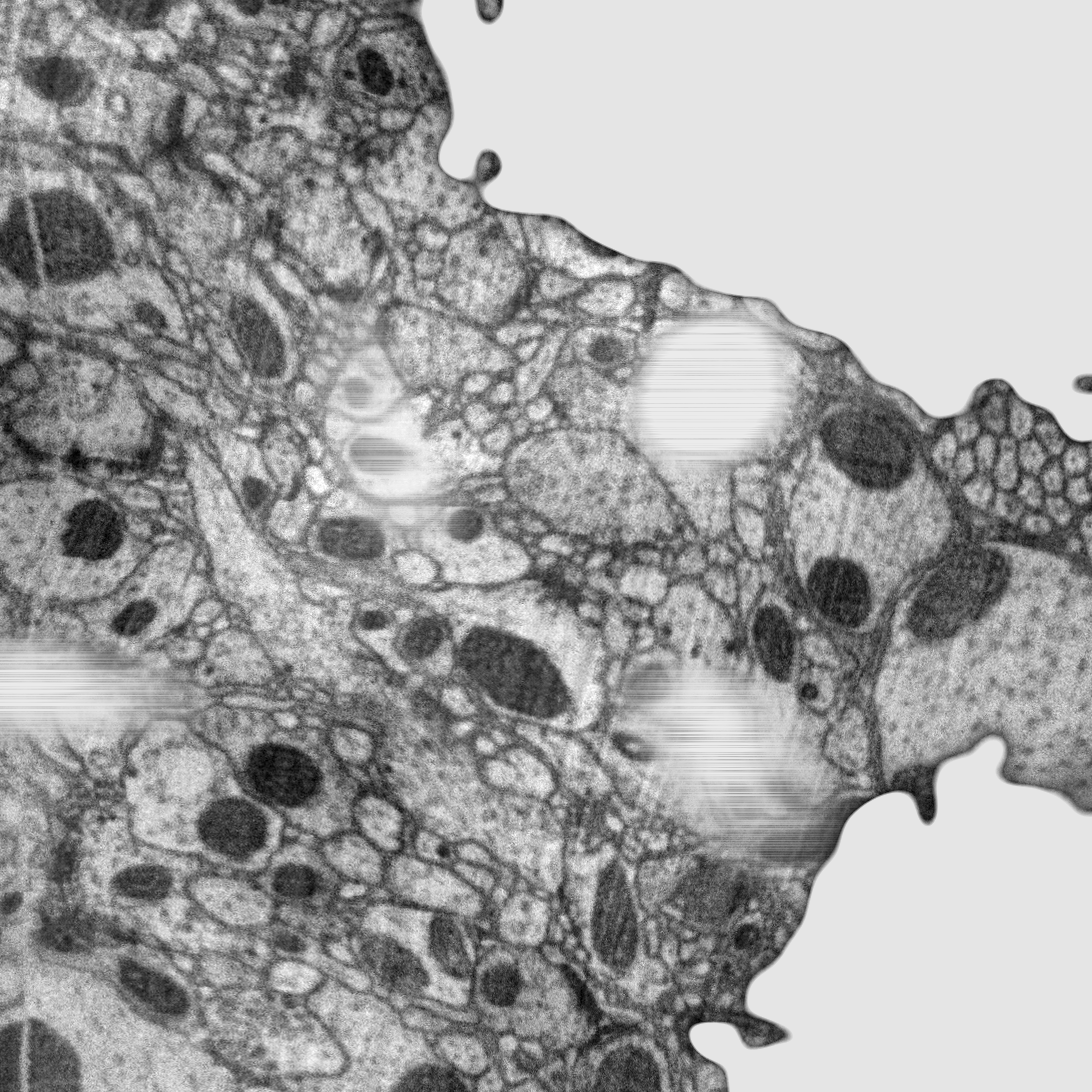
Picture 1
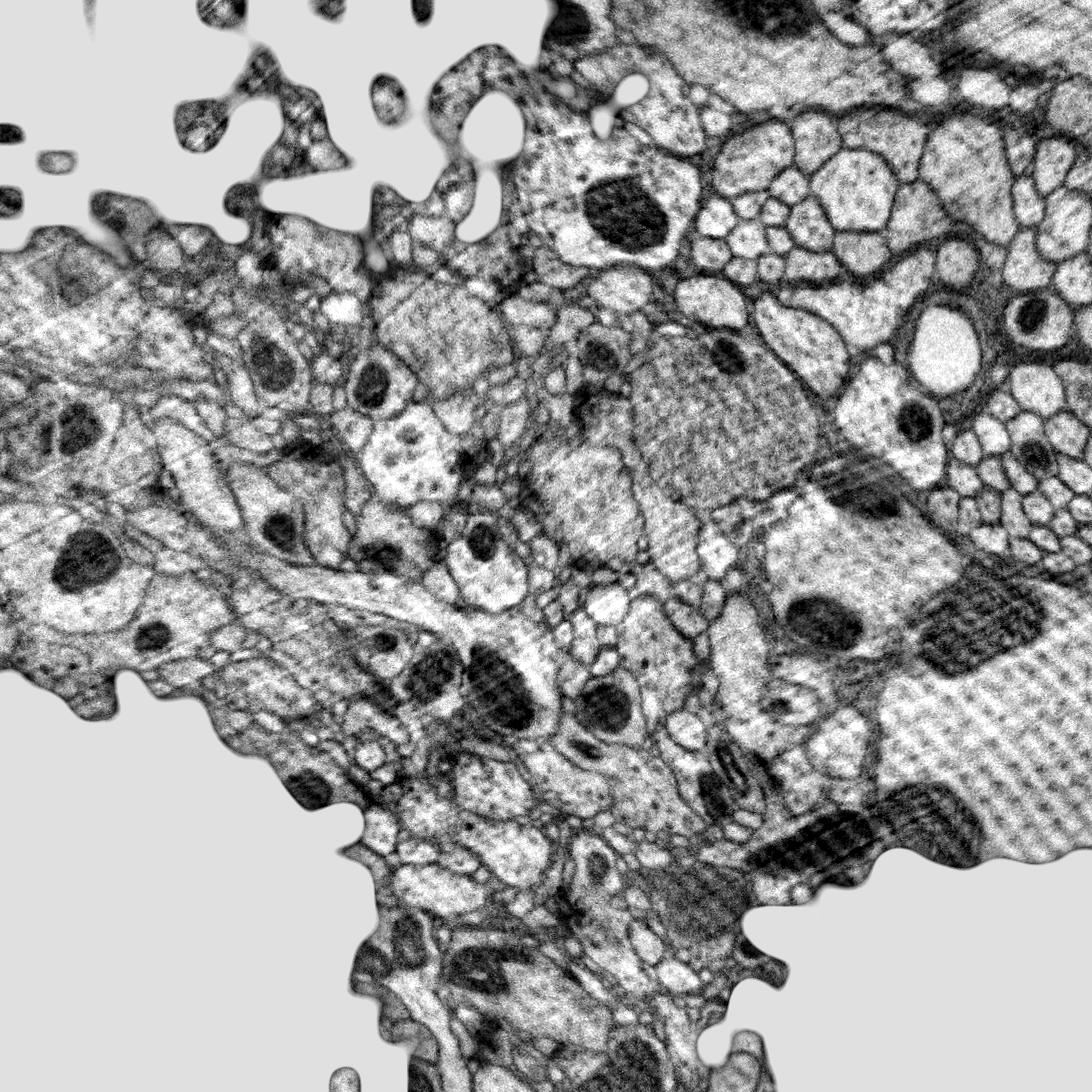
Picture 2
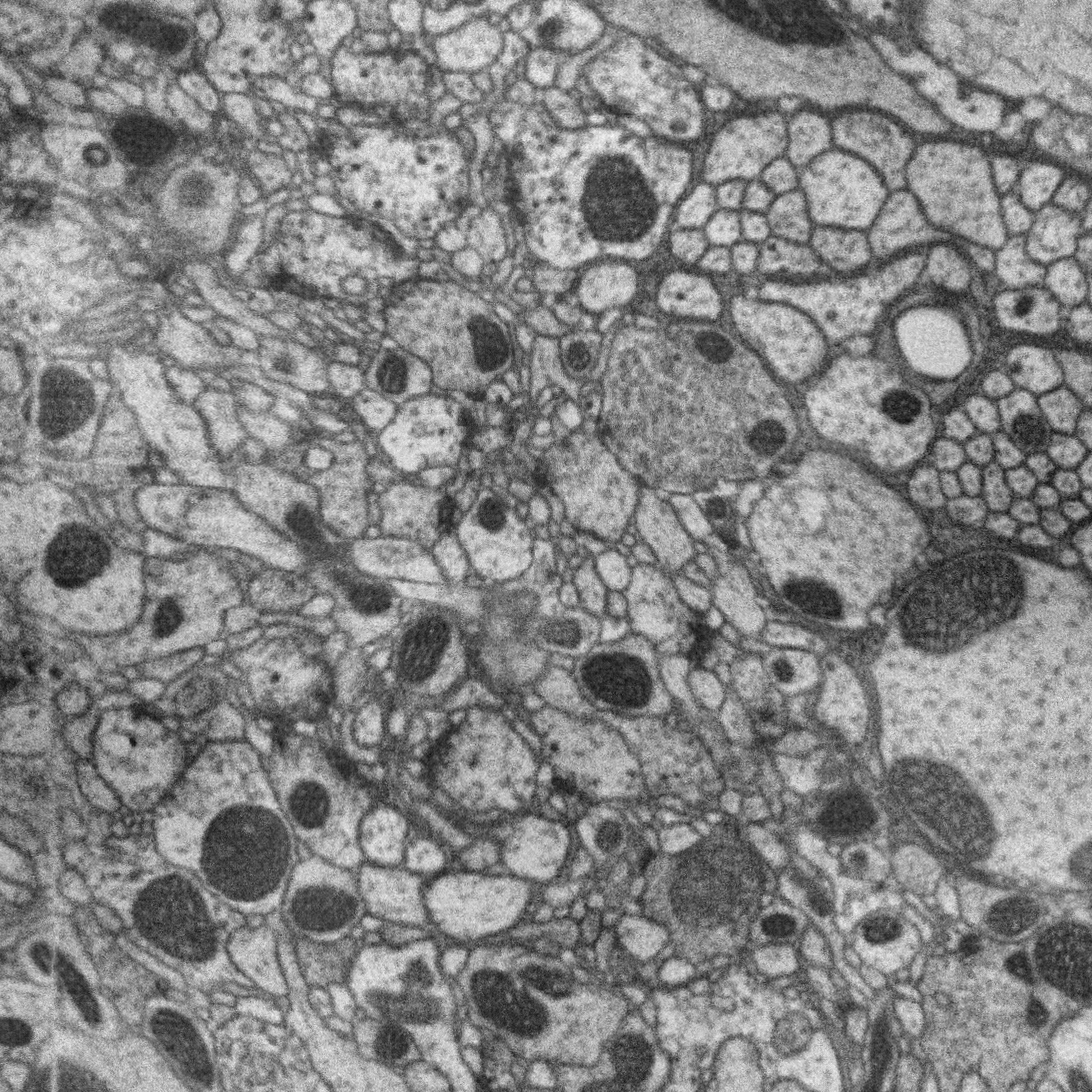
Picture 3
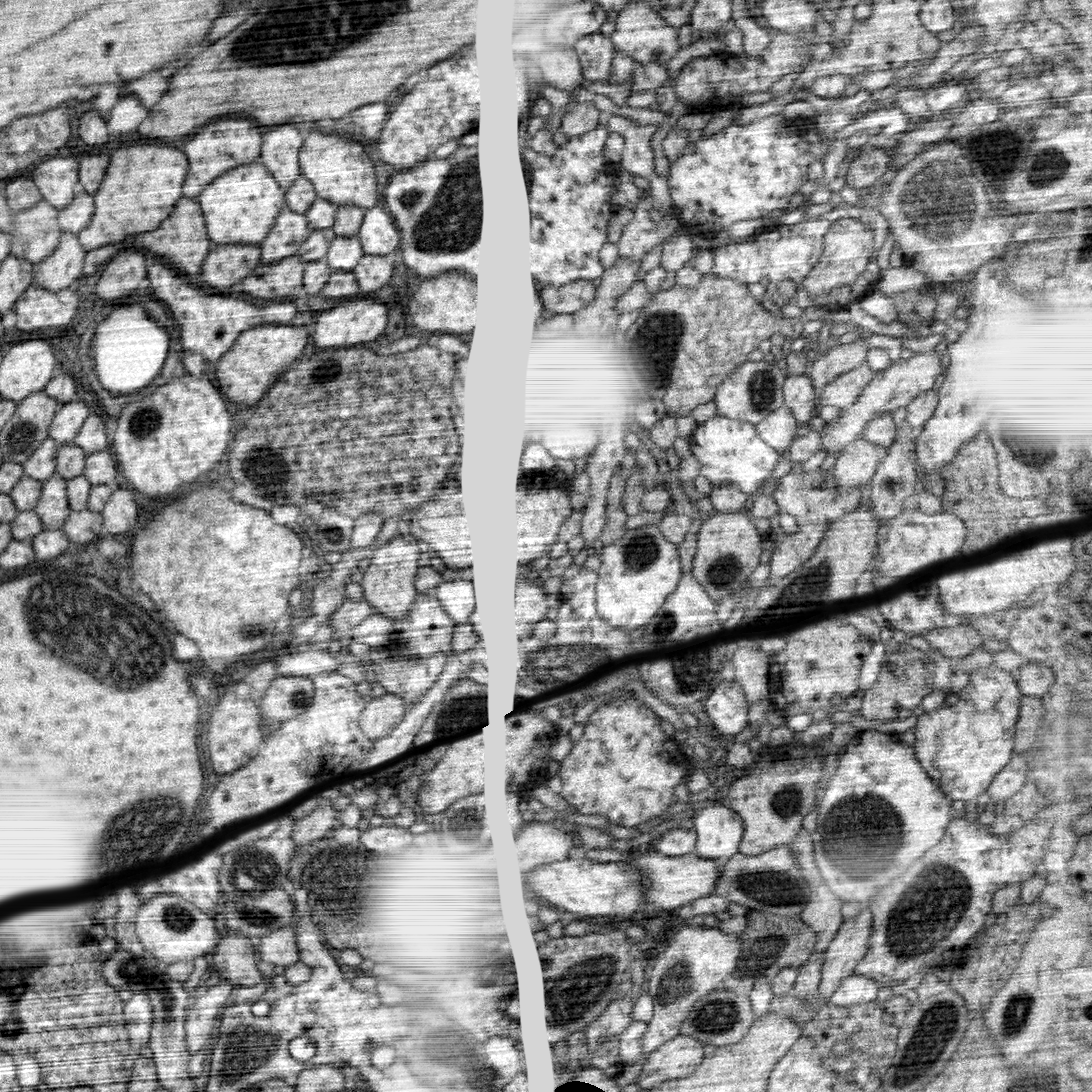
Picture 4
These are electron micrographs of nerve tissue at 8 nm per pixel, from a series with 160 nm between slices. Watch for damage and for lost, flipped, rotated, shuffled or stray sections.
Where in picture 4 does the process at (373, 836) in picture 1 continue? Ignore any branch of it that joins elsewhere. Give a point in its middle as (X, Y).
(717, 831)

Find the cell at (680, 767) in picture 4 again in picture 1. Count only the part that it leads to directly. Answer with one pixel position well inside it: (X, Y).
(518, 771)

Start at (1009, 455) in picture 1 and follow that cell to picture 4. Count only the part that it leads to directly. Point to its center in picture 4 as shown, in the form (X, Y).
(52, 510)

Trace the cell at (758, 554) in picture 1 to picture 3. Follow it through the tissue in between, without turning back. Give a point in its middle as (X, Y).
(698, 524)

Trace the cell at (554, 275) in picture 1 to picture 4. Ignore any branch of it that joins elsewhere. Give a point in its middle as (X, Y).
(566, 300)

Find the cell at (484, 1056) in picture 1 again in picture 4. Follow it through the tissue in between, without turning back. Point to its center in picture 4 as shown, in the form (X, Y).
(678, 1057)

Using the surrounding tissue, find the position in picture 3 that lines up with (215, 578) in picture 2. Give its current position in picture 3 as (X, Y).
(215, 557)

